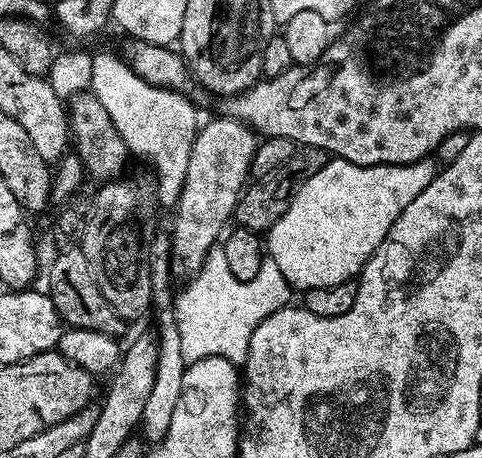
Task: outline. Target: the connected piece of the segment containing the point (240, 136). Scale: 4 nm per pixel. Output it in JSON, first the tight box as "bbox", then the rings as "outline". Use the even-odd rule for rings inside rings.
{"bbox":[170,115,257,278],"outline":[[[216,115],[209,125],[201,124],[192,144],[184,186],[174,206],[176,218],[170,228],[171,268],[177,278],[191,278],[200,270],[208,250],[221,240],[224,224],[233,220],[236,203],[250,177],[257,144],[257,134],[232,117]]]}

